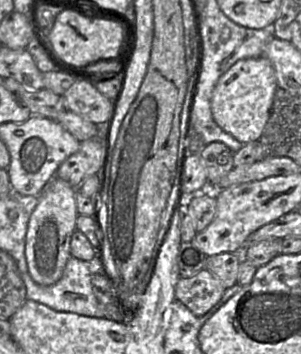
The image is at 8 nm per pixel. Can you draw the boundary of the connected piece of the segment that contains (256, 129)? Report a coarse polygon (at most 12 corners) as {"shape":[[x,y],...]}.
{"shape":[[265,56],[220,77],[215,122],[243,144],[259,141],[277,88]]}

